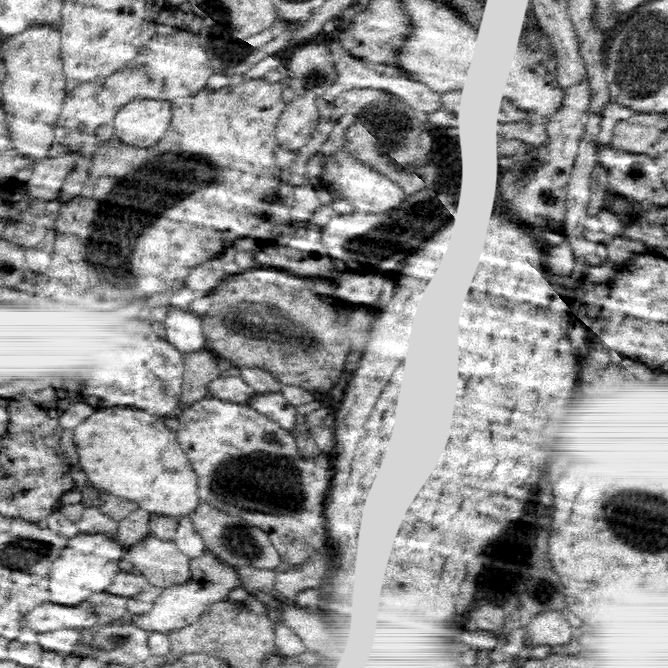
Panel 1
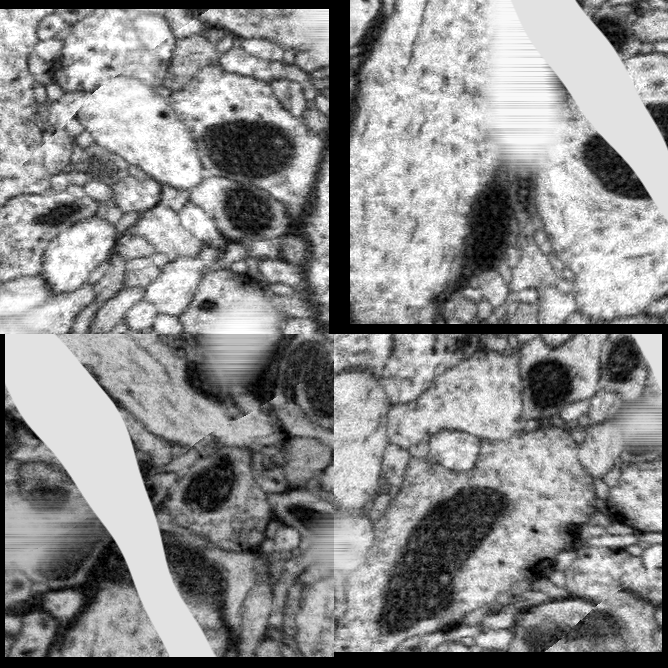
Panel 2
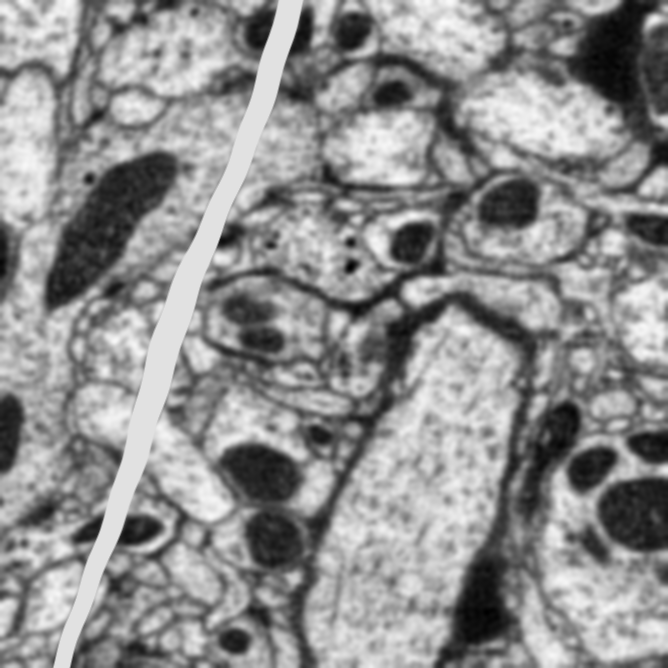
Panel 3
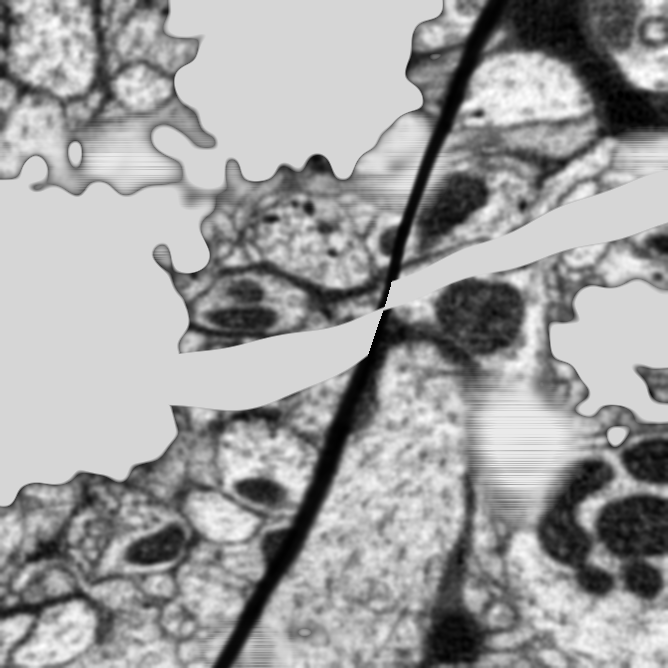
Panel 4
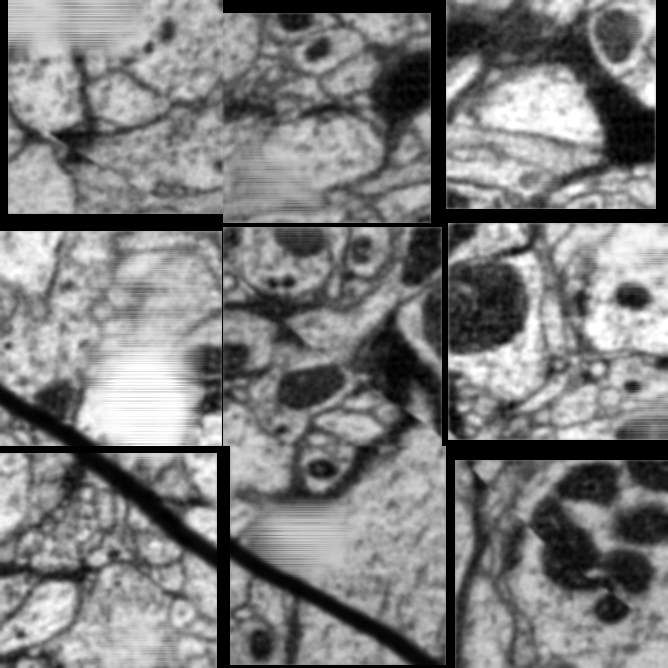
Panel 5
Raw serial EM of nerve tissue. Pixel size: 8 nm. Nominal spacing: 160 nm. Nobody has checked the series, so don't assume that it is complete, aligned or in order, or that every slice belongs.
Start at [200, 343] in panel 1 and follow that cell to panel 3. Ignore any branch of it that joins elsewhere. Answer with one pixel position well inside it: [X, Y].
[201, 357]

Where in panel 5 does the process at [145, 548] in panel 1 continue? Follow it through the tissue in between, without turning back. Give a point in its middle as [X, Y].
[211, 583]

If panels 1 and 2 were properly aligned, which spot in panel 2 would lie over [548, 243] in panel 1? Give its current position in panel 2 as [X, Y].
[242, 551]

